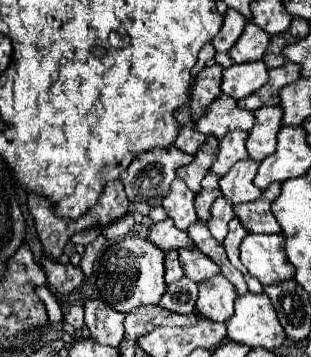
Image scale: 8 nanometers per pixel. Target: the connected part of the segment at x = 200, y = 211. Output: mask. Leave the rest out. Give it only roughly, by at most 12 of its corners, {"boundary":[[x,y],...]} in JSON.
{"boundary":[[208,173],[196,195],[198,221],[208,223],[210,205],[220,197],[218,177]]}

